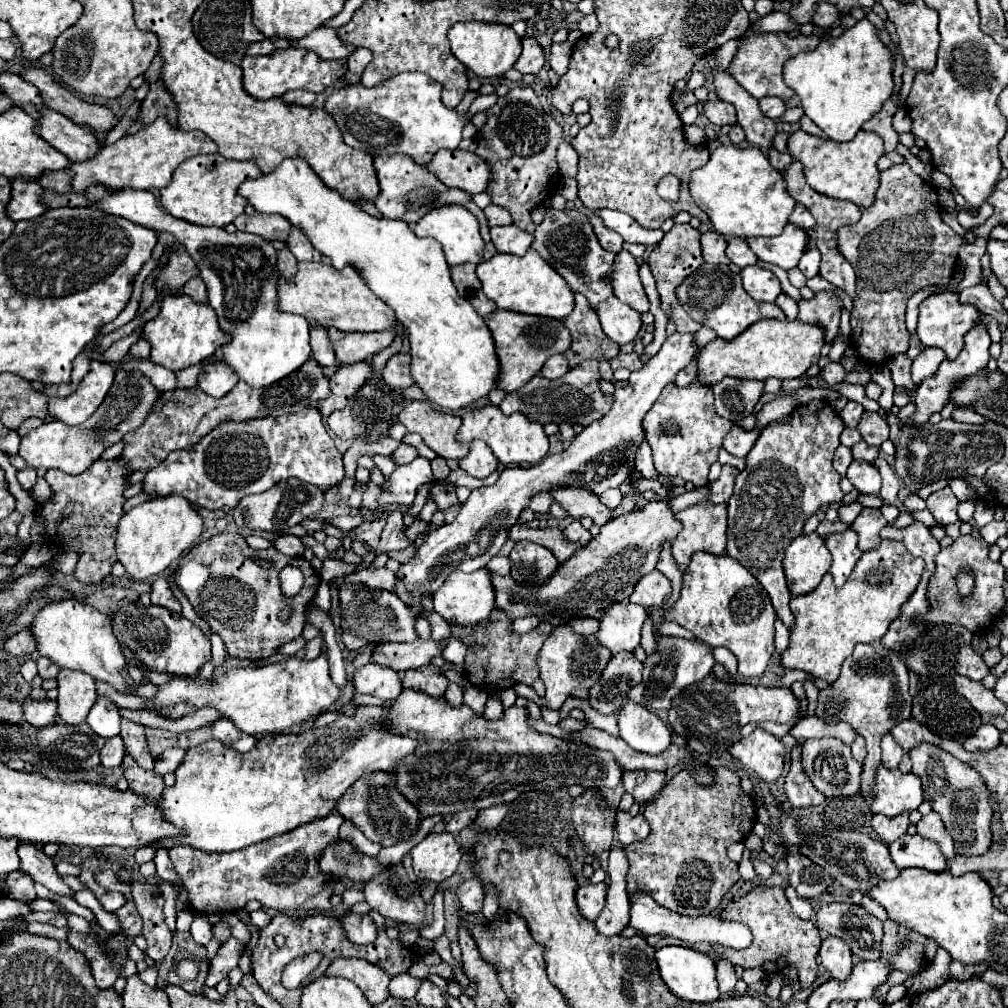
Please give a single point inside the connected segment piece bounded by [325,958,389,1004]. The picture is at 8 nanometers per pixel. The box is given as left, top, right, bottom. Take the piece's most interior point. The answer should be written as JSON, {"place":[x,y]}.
{"place":[372,980]}

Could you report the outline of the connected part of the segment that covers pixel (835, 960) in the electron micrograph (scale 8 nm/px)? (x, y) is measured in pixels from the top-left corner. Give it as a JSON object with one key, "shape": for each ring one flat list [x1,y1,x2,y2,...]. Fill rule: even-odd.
{"shape":[[825,936,821,942,819,958,821,958,821,964,827,968,831,978,837,978,837,980,849,978,849,974,853,970,851,950,845,942,841,942,841,938]]}

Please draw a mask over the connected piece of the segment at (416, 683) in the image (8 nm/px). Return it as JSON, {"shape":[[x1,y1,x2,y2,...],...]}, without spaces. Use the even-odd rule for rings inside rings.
{"shape":[[427,664,417,670,407,670,403,678,403,688,421,690,421,692,427,692,429,696,441,698,447,688,447,678,441,676,439,668,435,668,433,664]]}

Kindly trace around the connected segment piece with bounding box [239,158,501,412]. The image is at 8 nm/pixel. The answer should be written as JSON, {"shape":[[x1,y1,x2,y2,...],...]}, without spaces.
{"shape":[[283,160,275,172,263,174,257,180,247,180,239,186,239,194,249,200,249,204,257,212,265,214,281,214,293,222,293,226,301,228,311,244,321,250,321,254,329,256,333,266,341,270,341,266,357,266,361,276,367,280,369,288,389,304,397,320,409,330,411,344,411,378,421,388,421,392,443,412,463,410,479,398,489,396,491,390,499,388,499,372,501,364,495,352,493,336,485,326,485,320,457,294,457,288,451,280,449,264,445,262,441,246,433,238,417,238,407,222,389,220,389,218,373,218,363,208,353,202,341,198,339,192,327,188,317,174,303,160]]}

